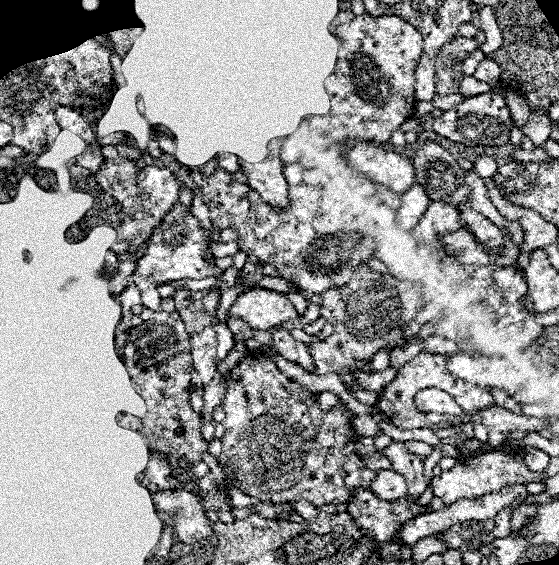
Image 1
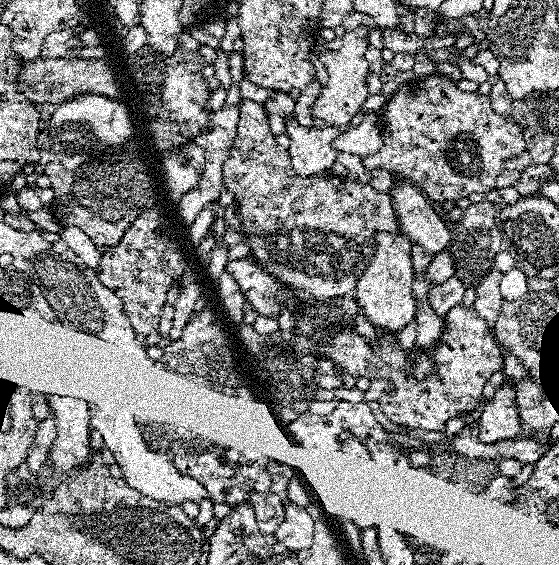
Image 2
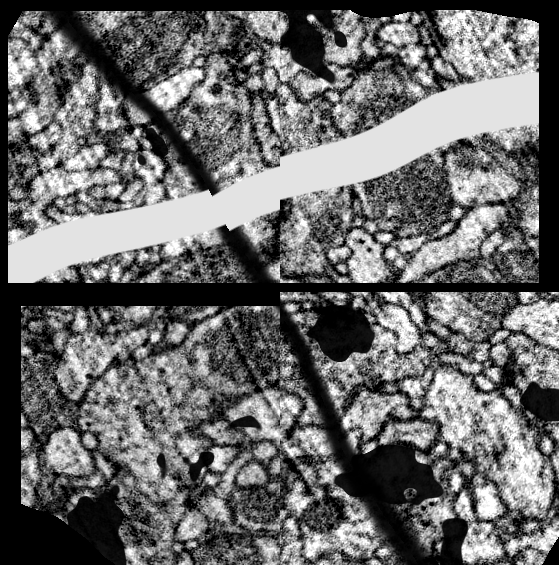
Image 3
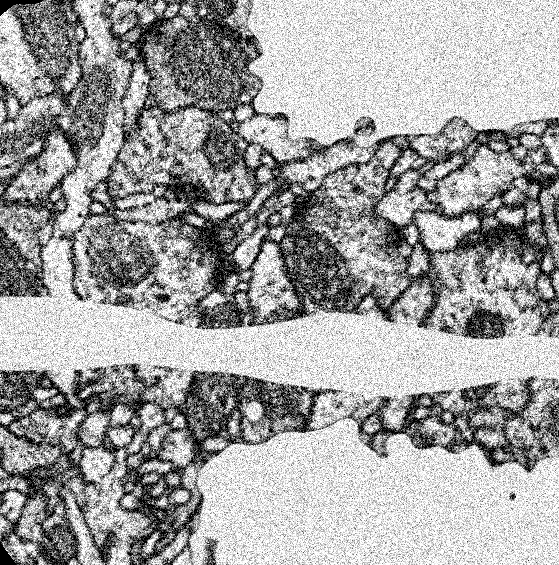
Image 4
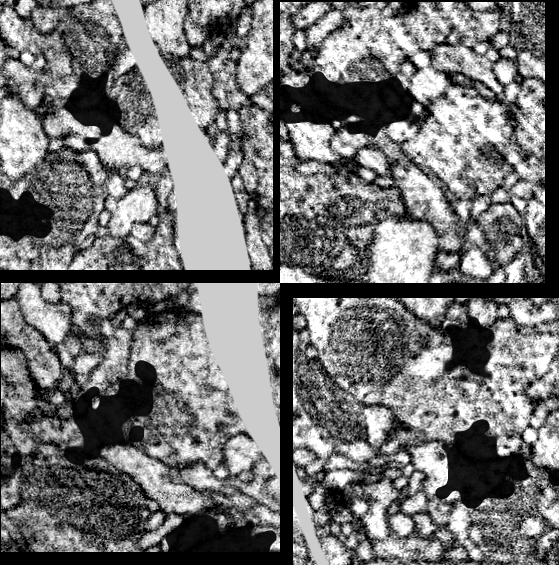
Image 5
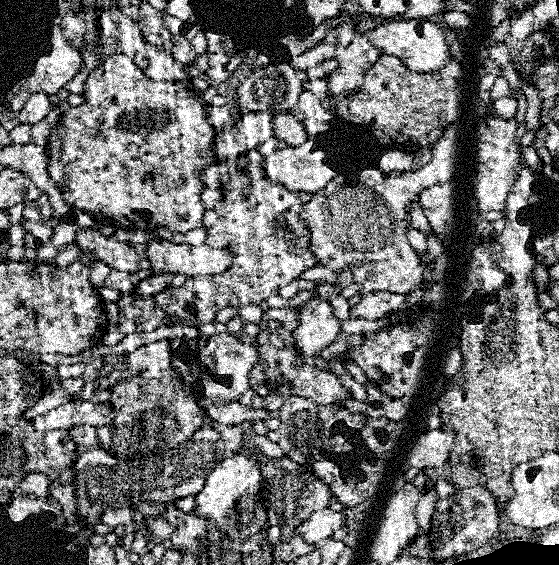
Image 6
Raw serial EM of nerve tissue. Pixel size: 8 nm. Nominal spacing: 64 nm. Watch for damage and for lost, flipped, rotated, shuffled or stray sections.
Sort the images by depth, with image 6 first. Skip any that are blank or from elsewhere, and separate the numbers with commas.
6, 1, 2, 4, 3, 5

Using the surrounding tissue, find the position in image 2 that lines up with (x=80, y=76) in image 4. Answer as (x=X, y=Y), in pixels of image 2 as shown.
(x=39, y=284)

